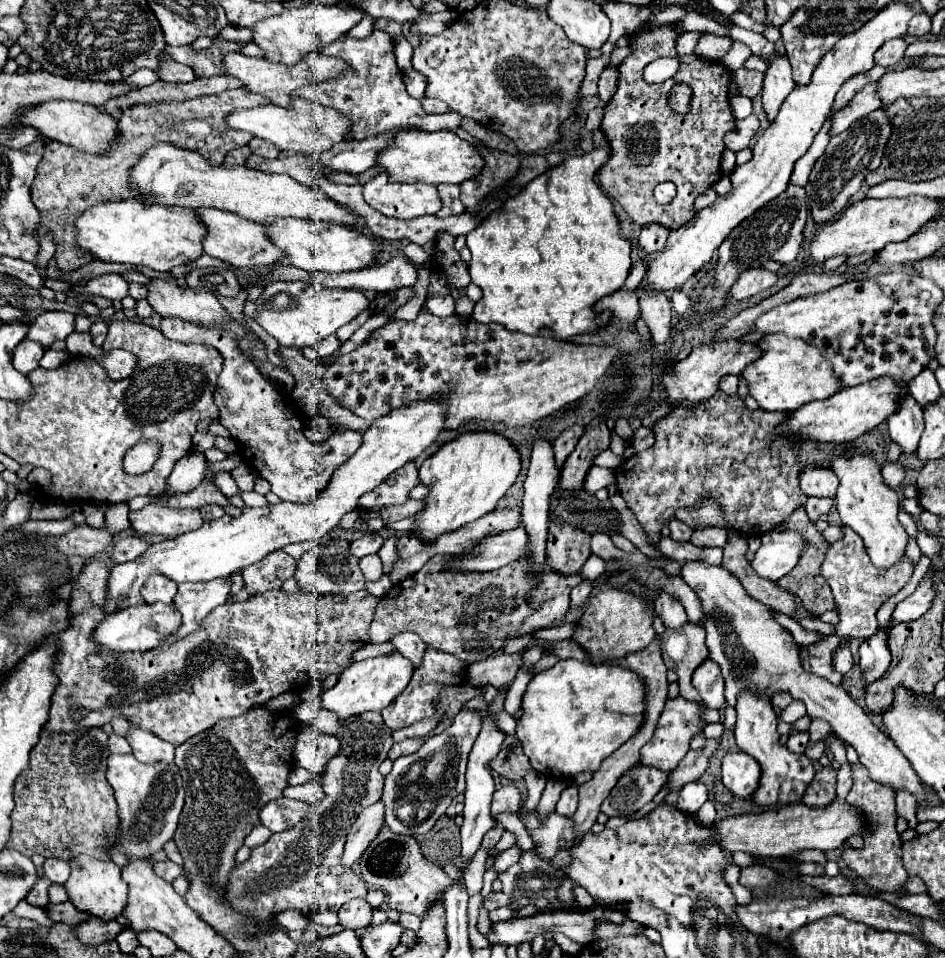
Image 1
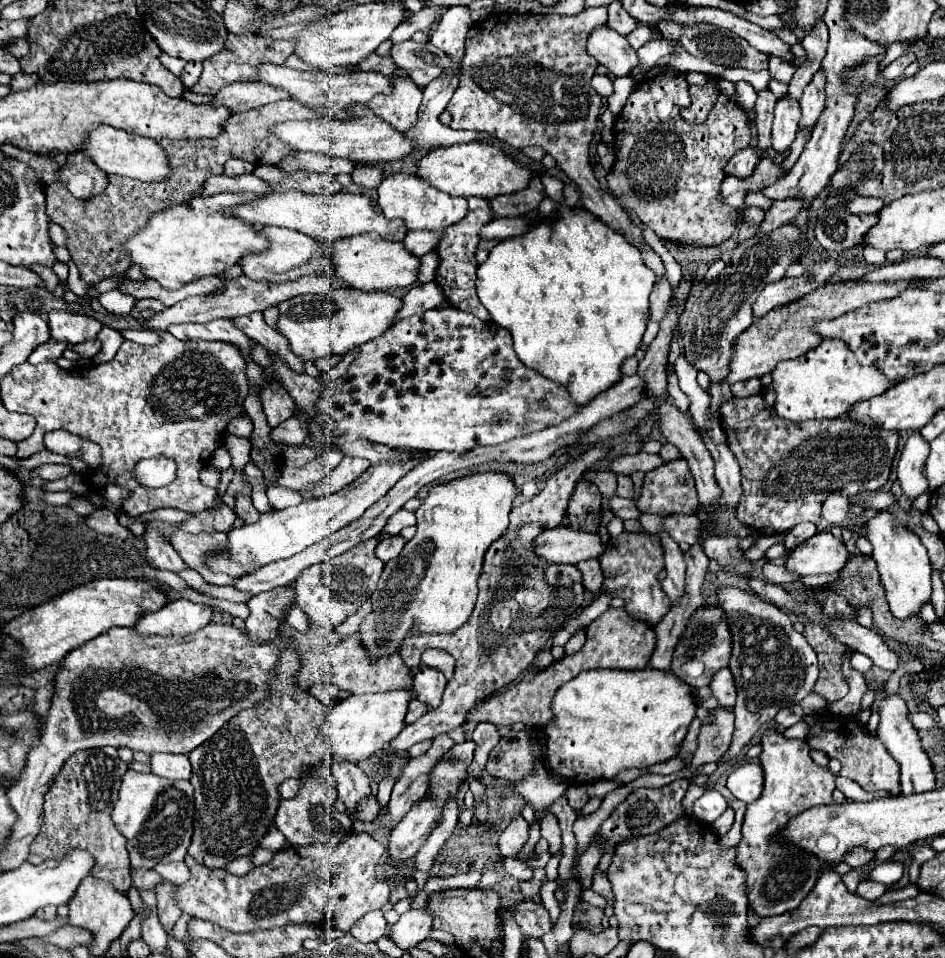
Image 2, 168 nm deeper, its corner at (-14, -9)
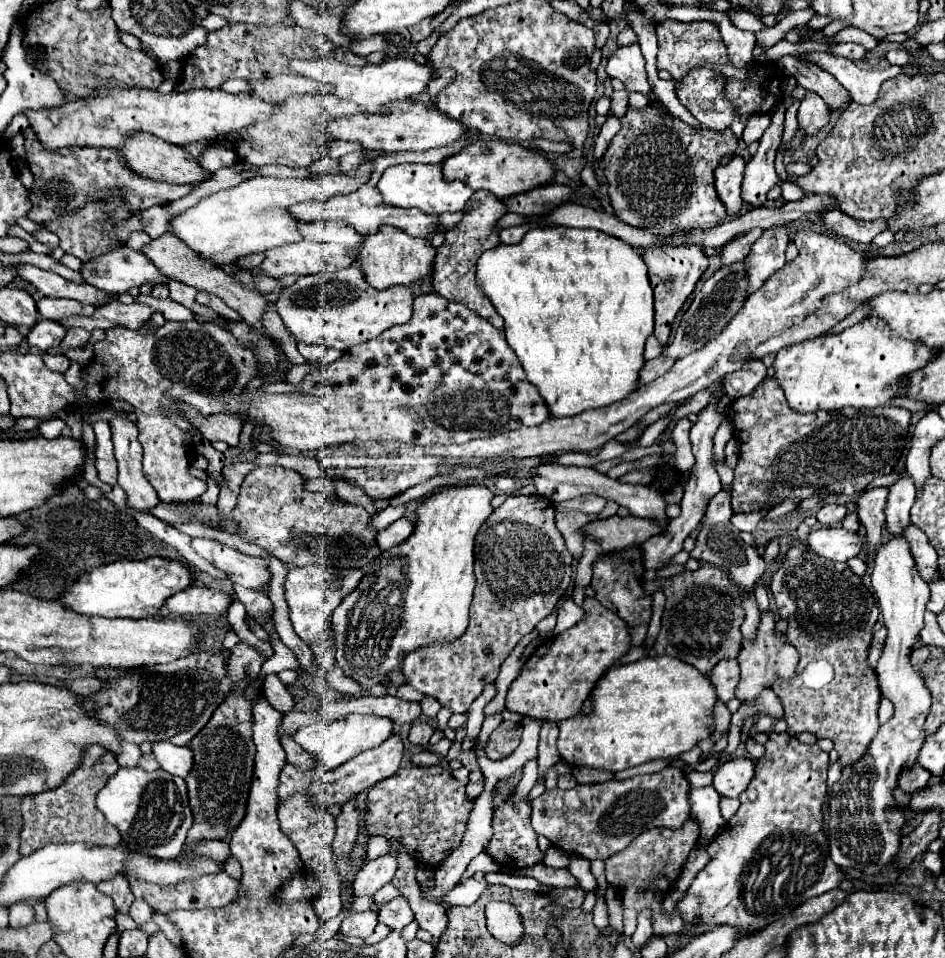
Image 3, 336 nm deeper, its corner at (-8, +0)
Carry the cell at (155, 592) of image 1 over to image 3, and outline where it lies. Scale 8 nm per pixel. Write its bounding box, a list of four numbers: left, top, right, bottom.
[110,412,158,510]

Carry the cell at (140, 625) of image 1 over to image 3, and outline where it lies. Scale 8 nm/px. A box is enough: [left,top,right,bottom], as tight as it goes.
[162,586,232,616]

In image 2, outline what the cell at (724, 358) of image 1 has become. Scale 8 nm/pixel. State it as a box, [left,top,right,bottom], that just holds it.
[722,281,910,385]

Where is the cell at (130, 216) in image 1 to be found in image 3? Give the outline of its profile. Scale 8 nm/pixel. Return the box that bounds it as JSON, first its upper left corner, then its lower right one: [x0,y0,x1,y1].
[170,162,372,266]

